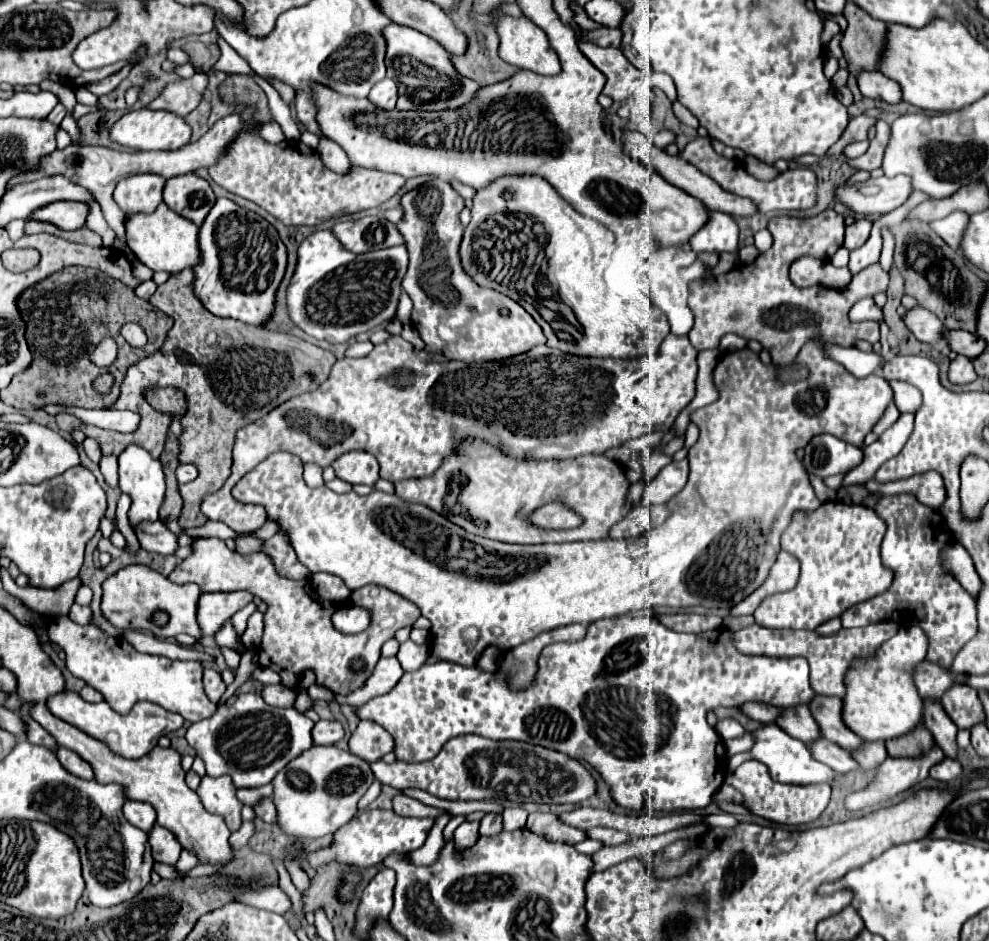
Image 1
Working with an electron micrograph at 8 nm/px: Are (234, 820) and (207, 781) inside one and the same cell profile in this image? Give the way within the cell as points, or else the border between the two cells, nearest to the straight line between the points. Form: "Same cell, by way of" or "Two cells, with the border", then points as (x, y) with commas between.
Same cell, by way of (236, 812), (227, 799)

